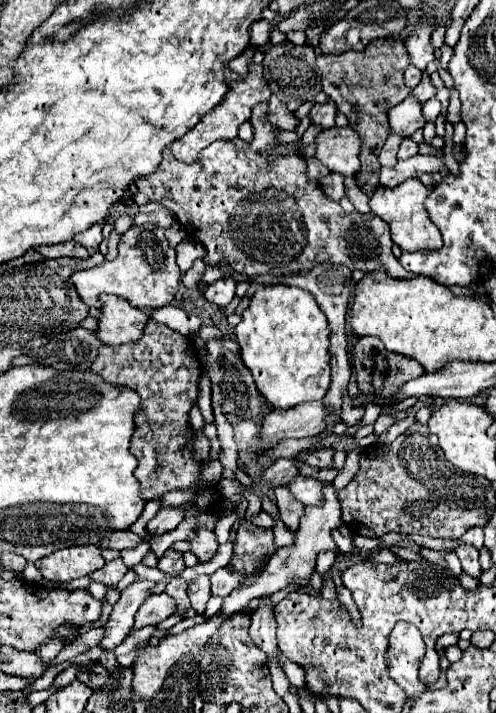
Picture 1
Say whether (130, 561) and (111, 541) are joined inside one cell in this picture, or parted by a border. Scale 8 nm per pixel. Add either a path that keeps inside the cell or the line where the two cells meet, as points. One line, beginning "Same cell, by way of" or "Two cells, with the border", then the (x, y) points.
Two cells, with the border (120, 551), (125, 550), (126, 548), (135, 548), (138, 544), (140, 544), (140, 542), (142, 542), (144, 538)

